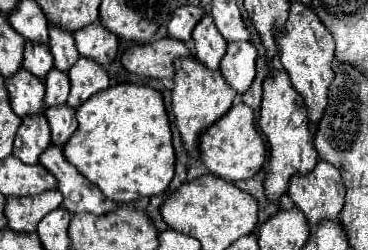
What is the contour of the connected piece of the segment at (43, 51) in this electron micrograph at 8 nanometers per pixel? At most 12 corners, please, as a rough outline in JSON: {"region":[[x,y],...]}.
{"region":[[24,44],[22,66],[38,78],[46,78],[54,66],[48,46]]}

